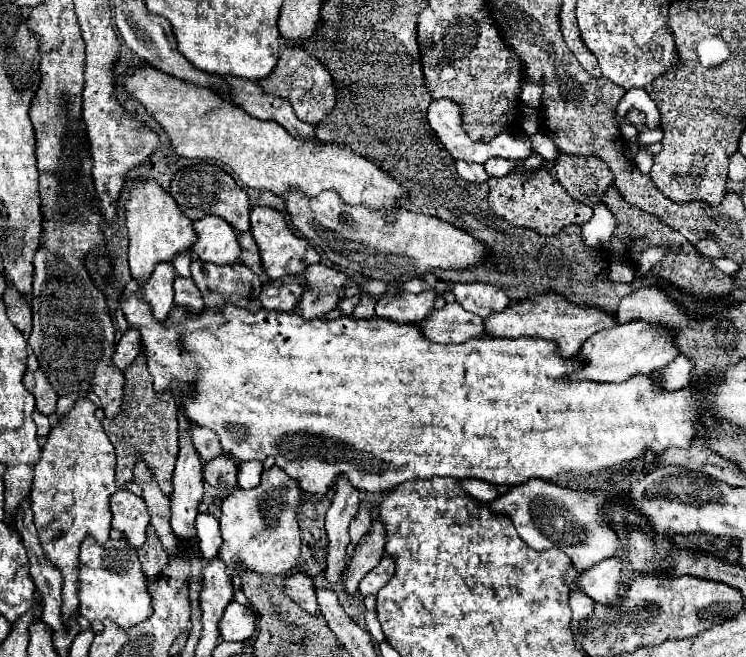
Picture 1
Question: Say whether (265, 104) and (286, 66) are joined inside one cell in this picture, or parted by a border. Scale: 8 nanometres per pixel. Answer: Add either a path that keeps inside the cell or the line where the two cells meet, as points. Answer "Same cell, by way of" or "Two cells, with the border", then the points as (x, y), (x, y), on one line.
Two cells, with the border (257, 82), (265, 93), (287, 99), (291, 103), (295, 115), (301, 121), (315, 126)

